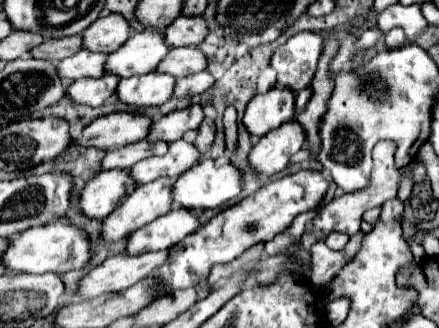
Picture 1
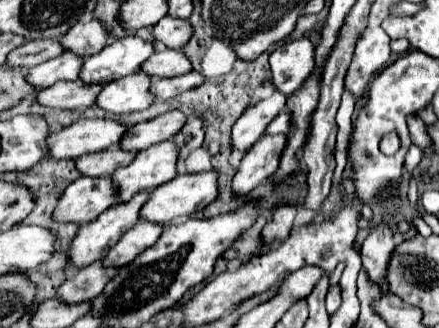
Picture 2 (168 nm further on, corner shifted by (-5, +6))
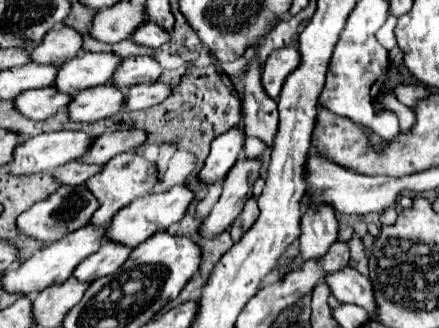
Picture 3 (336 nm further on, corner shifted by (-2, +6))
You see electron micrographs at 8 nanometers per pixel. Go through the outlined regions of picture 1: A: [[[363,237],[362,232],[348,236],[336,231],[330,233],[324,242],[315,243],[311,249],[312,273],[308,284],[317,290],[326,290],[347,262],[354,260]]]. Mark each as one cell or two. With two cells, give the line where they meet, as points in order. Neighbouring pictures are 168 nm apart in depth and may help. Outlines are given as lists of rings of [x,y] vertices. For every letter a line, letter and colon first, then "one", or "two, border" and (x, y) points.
A: two, border (350, 236), (342, 249), (334, 250), (327, 246), (325, 242)

